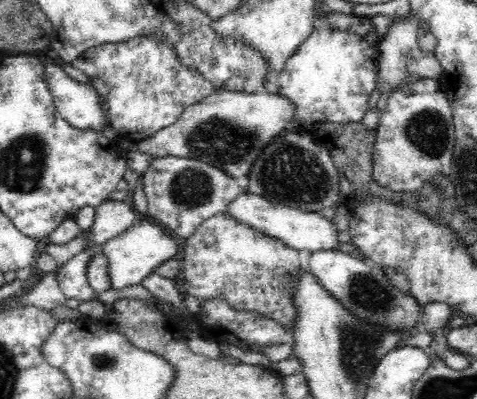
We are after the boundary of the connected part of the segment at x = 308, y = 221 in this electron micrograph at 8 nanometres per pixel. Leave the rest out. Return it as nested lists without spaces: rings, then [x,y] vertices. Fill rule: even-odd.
[[[245,191],[232,201],[226,213],[230,217],[234,217],[238,222],[250,225],[253,229],[282,241],[287,247],[292,247],[298,252],[306,250],[312,254],[321,250],[339,250],[342,253],[350,254],[360,261],[366,261],[368,266],[376,266],[368,259],[368,256],[364,256],[357,249],[356,245],[350,242],[340,243],[338,241],[339,230],[336,228],[336,224],[318,212],[302,212],[301,210],[266,200],[255,193]]]

